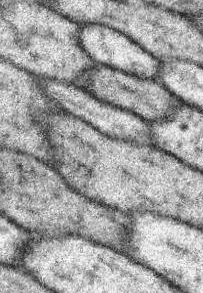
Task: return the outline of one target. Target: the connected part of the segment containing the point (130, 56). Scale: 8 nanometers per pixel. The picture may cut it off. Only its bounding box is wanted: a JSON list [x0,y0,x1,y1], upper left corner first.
[81,24,162,81]

